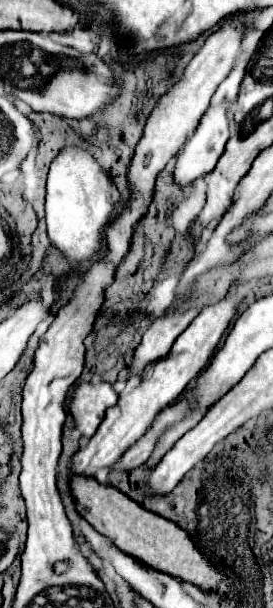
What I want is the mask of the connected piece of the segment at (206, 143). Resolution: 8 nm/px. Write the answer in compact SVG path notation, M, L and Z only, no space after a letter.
M235 66L234 71L231 70L227 78L220 83L213 96L221 96L221 98L215 105L209 107L209 111L203 115L203 119L201 119L195 135L177 153L177 163L175 163L175 171L173 171L177 185L187 185L187 183L195 181L197 177L203 177L209 171L213 171L213 167L215 167L217 159L221 157L221 153L225 151L225 145L227 145L229 135L231 135L229 133L229 123L231 123L229 107L231 107L231 103L238 97L245 72L245 67L243 69L243 67L236 68Z

